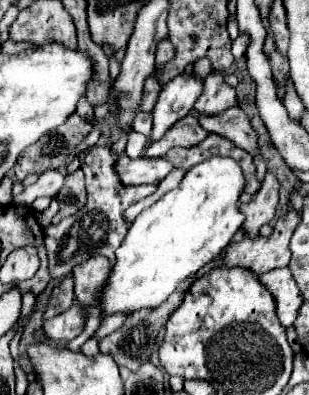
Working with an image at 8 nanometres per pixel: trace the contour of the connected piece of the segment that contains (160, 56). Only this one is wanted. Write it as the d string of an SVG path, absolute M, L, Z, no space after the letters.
M163 40L163 42L159 42L159 46L157 46L157 58L155 58L155 66L167 64L169 60L173 60L173 44L171 44L169 40Z

